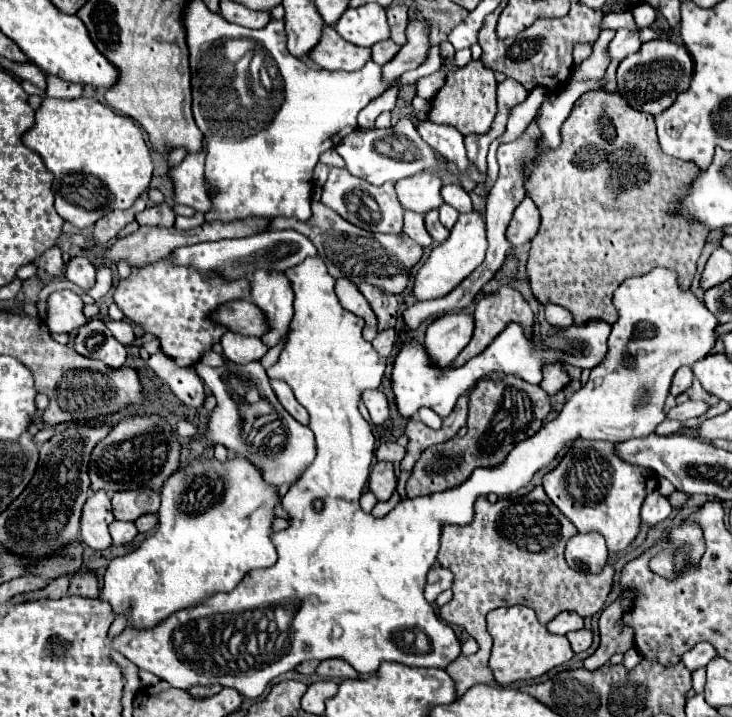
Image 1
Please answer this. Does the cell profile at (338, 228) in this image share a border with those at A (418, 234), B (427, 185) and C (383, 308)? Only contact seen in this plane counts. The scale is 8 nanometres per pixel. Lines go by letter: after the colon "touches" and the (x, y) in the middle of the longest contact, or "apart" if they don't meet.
A: touches (413, 239)
B: apart
C: touches (377, 288)

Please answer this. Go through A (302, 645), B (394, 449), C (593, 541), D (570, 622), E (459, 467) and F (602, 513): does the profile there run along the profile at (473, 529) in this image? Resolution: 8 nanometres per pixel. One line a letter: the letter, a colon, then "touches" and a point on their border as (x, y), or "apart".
A: touches (457, 524)
B: apart
C: touches (575, 569)
D: touches (563, 611)
E: apart
F: touches (559, 509)

